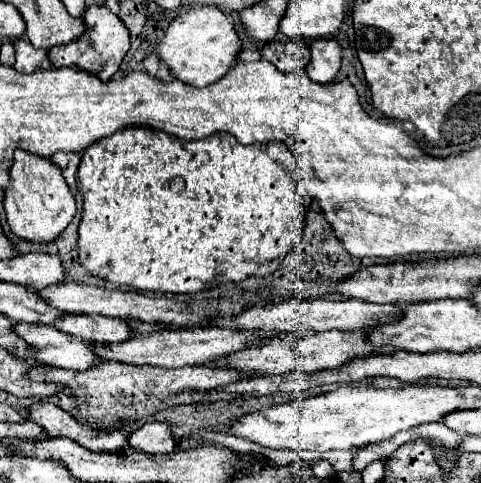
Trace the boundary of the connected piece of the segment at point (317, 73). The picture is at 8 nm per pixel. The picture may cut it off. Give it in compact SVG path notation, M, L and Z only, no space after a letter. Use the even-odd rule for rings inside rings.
M316 39L310 45L312 59L306 65L306 71L312 81L316 83L330 83L334 81L340 69L340 45L334 39Z

